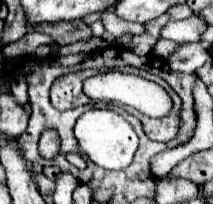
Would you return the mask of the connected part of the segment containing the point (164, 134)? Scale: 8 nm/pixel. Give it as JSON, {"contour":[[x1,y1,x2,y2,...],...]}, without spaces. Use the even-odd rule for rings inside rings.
{"contour":[[130,66,123,67,119,70,138,74,148,80,157,82,157,84,165,88,173,100,173,112,171,112,167,118,163,118,163,120,147,120,147,122,143,122,143,130,147,132,149,138,153,138,153,140,157,140,157,142,169,142,169,140,173,140,173,138,179,134,179,126,181,126,180,97,172,90,166,81,149,73,149,71,136,69]]}

